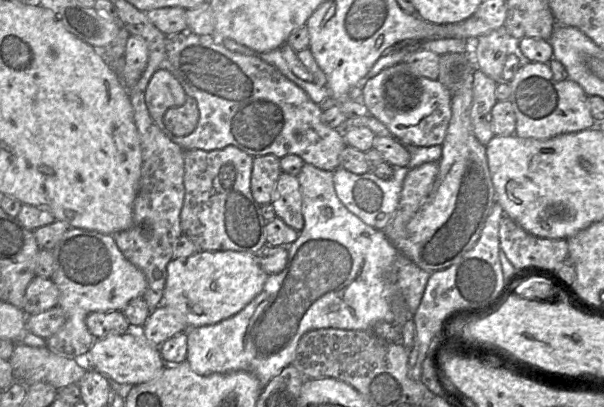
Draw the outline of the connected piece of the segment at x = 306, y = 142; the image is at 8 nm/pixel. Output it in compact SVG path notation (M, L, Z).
M191 32L178 33L166 38L166 52L169 61L174 68L179 72L180 76L189 88L190 95L196 100L199 110L199 118L196 128L187 136L175 136L170 132L168 138L178 144L184 151L193 149L201 149L205 151L212 151L223 149L228 146L234 146L252 157L259 157L265 155L274 155L281 159L282 157L294 154L301 157L305 163L312 164L315 167L325 171L336 171L340 168L340 154L347 146L343 133L339 129L333 129L325 125L321 120L323 110L319 104L314 103L311 98L294 82L286 78L276 67L263 61L256 56L244 55L238 52L230 51L222 44L221 40L215 36L199 36Z

